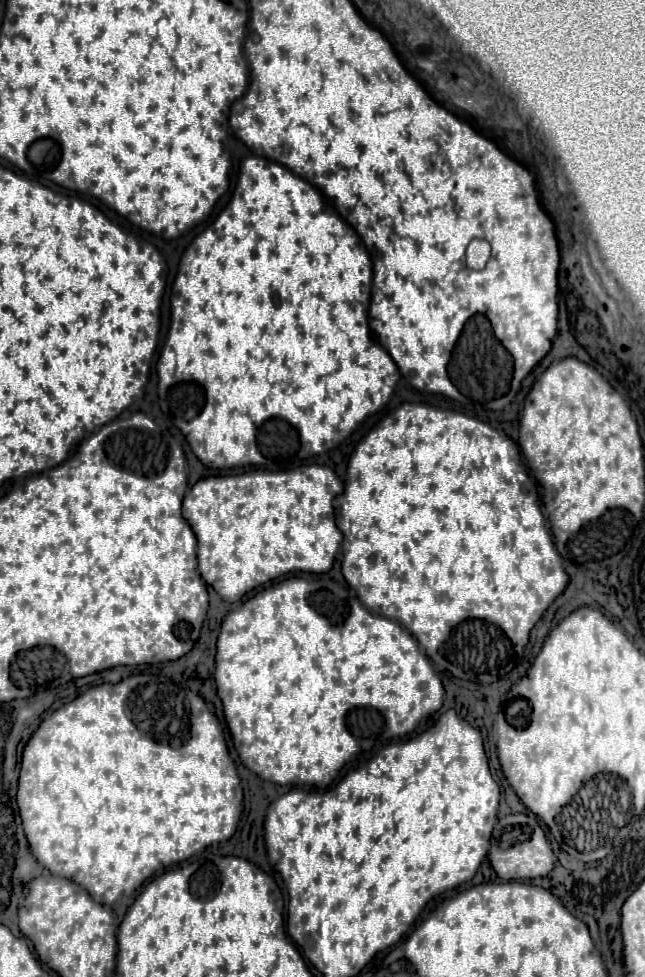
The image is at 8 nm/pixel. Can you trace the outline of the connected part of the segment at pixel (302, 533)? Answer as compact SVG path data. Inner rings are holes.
M305 464L305 466L297 466L297 468L293 468L293 470L287 470L287 472L269 472L269 470L251 470L251 472L245 472L245 474L239 474L239 476L211 476L211 478L203 478L203 480L199 480L191 490L189 490L189 494L185 496L185 500L183 500L183 516L185 516L185 520L189 522L189 526L193 528L193 532L195 532L195 528L197 528L197 542L199 542L199 546L197 546L197 560L199 560L199 572L201 572L201 578L225 600L225 602L237 602L237 600L241 600L247 592L251 592L251 590L255 590L255 588L259 588L259 586L263 586L265 582L271 582L271 580L275 580L275 578L279 578L279 576L285 576L285 574L289 574L289 572L313 572L313 574L325 574L325 572L329 572L331 570L331 566L333 566L333 562L335 562L335 556L337 556L337 552L339 552L339 546L341 546L341 540L343 540L343 536L341 536L341 530L337 528L337 524L335 524L335 514L333 514L333 498L337 496L337 494L341 494L341 488L343 488L343 482L337 478L337 474L331 470L331 468L325 468L325 466L317 466L317 464Z

